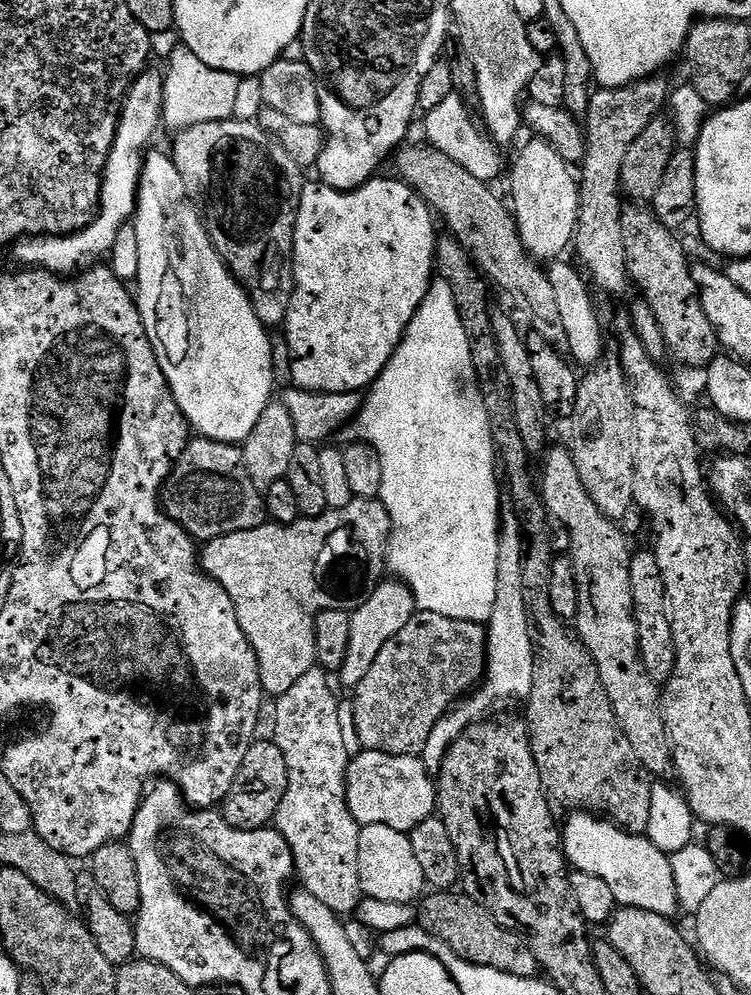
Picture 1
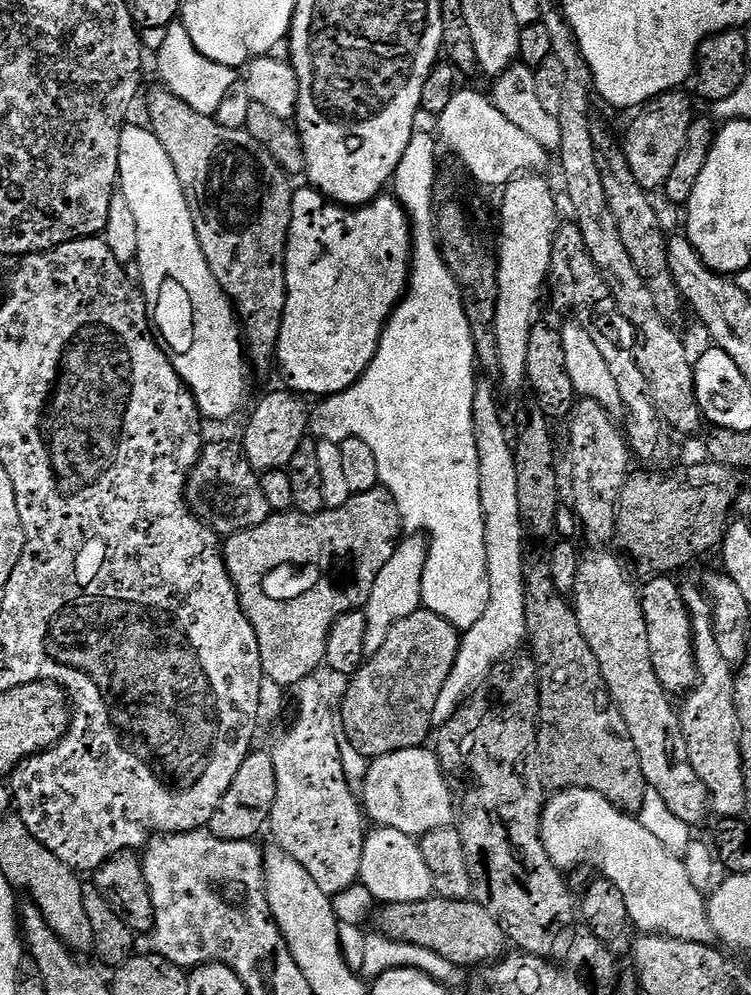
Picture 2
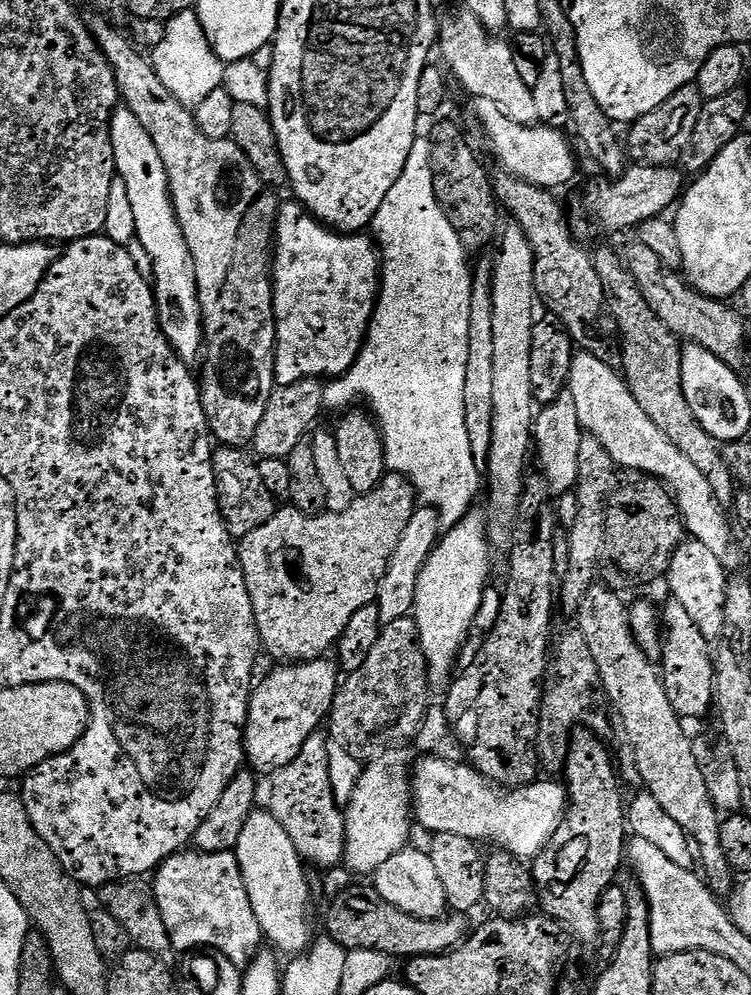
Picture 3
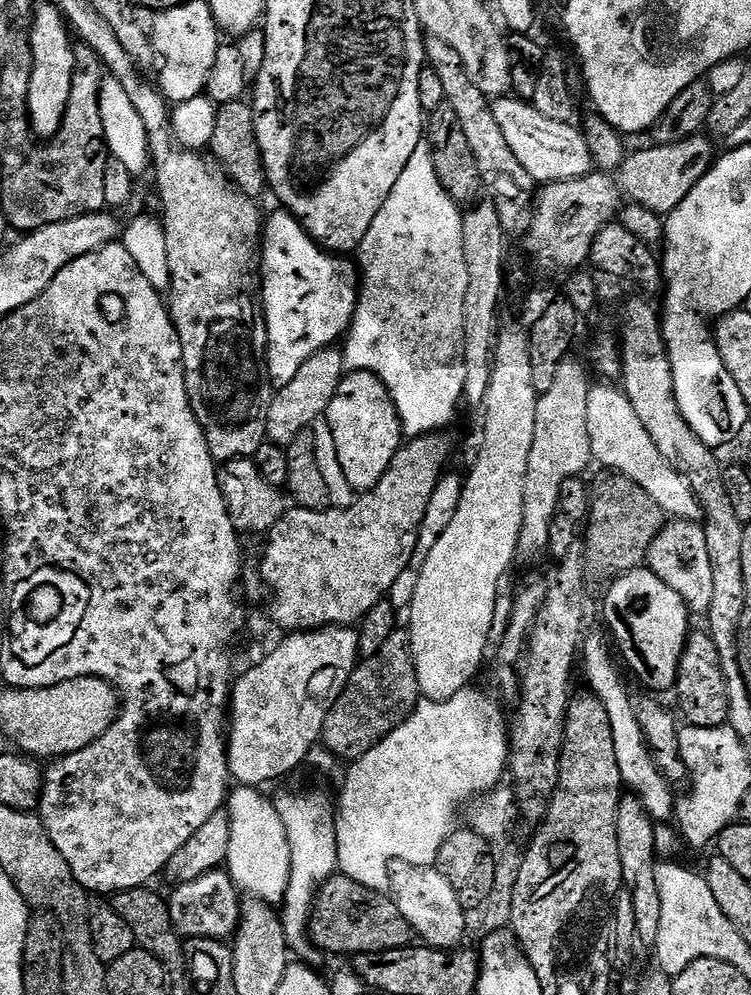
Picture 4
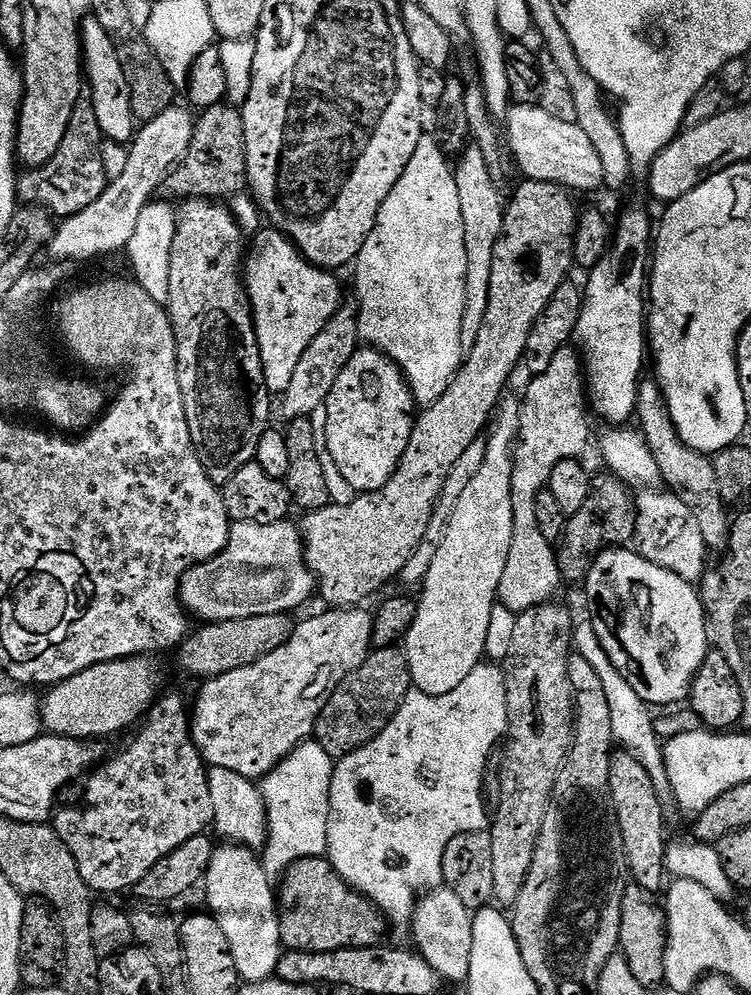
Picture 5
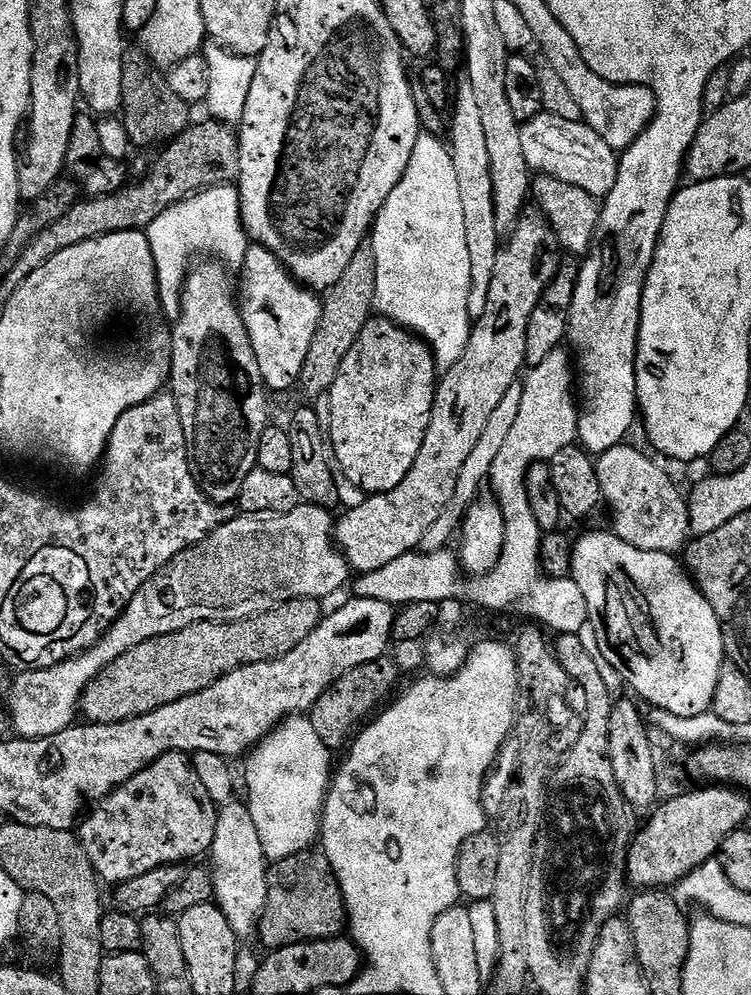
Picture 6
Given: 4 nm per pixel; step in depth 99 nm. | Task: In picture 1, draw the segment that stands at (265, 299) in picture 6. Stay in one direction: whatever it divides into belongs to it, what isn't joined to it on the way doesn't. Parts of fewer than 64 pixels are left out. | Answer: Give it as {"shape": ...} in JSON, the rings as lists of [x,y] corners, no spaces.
{"shape":[[[380,179],[367,180],[353,192],[340,192],[323,182],[305,183],[302,190],[294,226],[296,289],[282,325],[292,355],[291,383],[302,390],[342,394],[371,388],[396,353],[433,282],[438,231],[432,209],[403,180]]]}

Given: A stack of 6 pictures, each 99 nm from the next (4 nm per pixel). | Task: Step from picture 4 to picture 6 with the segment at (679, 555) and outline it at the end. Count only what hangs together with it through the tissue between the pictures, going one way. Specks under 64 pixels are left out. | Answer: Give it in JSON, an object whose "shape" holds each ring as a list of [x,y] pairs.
{"shape":[[[625,442],[610,450],[599,453],[595,457],[595,468],[598,486],[603,496],[603,503],[612,511],[611,531],[622,542],[647,552],[679,553],[689,543],[692,527],[688,517],[688,501],[685,493],[676,489],[676,484],[664,473],[660,464],[655,464],[644,452],[631,448],[631,443]]]}

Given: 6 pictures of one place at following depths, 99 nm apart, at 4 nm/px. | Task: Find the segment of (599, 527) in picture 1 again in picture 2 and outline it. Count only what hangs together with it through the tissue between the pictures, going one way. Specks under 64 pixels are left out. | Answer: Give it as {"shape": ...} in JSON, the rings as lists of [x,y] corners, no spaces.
{"shape":[[[592,550],[580,561],[574,607],[578,626],[582,626],[582,634],[586,642],[590,642],[590,650],[594,650],[594,658],[598,658],[598,666],[602,670],[602,678],[608,687],[608,697],[616,705],[618,714],[622,714],[622,722],[626,722],[626,730],[630,730],[630,738],[634,742],[634,750],[638,750],[638,762],[642,762],[642,774],[649,788],[658,790],[659,797],[666,802],[670,813],[682,822],[697,826],[710,816],[708,791],[702,786],[698,774],[694,774],[694,766],[690,766],[690,754],[686,750],[686,738],[680,725],[680,713],[674,707],[669,693],[664,691],[662,682],[658,682],[658,674],[654,674],[654,666],[650,662],[650,638],[646,638],[646,618],[642,614],[640,594],[637,585],[628,581],[624,568],[620,565],[619,555],[611,556],[608,550]]]}

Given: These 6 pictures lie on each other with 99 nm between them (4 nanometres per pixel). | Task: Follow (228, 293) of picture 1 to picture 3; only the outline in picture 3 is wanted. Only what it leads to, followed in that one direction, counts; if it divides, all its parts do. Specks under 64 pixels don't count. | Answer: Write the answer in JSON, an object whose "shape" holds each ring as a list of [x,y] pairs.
{"shape":[[[120,106],[112,113],[110,138],[114,146],[114,162],[117,177],[126,182],[130,202],[134,208],[135,239],[144,247],[146,255],[152,259],[151,279],[156,293],[156,312],[160,315],[160,329],[172,343],[172,349],[185,362],[199,357],[204,342],[204,323],[200,313],[198,286],[194,274],[194,262],[182,234],[182,226],[172,205],[168,192],[166,166],[158,158],[158,149],[150,134],[146,134],[142,122],[134,118],[129,108]]]}

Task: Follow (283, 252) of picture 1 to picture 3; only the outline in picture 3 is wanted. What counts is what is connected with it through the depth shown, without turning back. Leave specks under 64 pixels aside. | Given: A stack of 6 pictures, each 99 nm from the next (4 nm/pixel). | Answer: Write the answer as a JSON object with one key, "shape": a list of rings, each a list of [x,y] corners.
{"shape":[[[96,14],[93,20],[87,21],[87,26],[114,70],[123,107],[129,108],[134,118],[142,122],[146,134],[150,134],[150,139],[158,149],[162,166],[166,166],[168,192],[172,196],[172,205],[182,226],[190,258],[194,262],[200,313],[204,323],[204,373],[199,373],[198,383],[202,406],[208,419],[208,431],[221,445],[247,449],[258,430],[258,422],[262,422],[266,402],[270,402],[272,391],[278,387],[276,315],[272,305],[270,277],[274,259],[276,216],[280,212],[281,201],[276,200],[277,193],[256,173],[250,158],[246,158],[236,141],[207,136],[198,126],[193,109],[178,102],[178,98],[174,98],[174,94],[170,94],[170,90],[162,86],[162,78],[158,78],[151,59],[135,43],[132,45],[111,23],[115,24],[111,19]]]}

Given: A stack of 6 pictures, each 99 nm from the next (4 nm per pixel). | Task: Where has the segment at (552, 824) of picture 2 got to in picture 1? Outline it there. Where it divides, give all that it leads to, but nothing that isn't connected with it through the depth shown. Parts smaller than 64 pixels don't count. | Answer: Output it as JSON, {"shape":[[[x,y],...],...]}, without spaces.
{"shape":[[[573,811],[568,821],[562,824],[562,847],[564,858],[577,872],[585,872],[594,878],[602,878],[610,886],[617,905],[638,910],[650,910],[659,916],[675,917],[680,907],[675,890],[674,870],[671,869],[670,856],[654,846],[647,835],[626,832],[616,827],[610,820],[595,814]]]}

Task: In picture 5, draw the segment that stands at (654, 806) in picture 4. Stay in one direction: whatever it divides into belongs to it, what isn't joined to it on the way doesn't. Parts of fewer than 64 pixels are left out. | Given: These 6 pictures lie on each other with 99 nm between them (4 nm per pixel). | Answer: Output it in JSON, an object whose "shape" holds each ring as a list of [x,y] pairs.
{"shape":[[[586,618],[584,622],[580,623],[579,621],[575,625],[573,629],[573,645],[577,655],[586,658],[590,666],[597,671],[598,678],[601,679],[602,686],[605,687],[606,702],[609,703],[612,719],[614,742],[618,743],[623,751],[629,753],[646,768],[646,772],[652,777],[652,782],[654,782],[662,804],[665,806],[673,805],[675,803],[674,794],[665,766],[663,745],[656,733],[654,714],[651,707],[642,698],[639,698],[634,688],[618,674],[617,668],[610,662],[610,658],[606,656],[601,643],[598,642],[591,619]]]}

